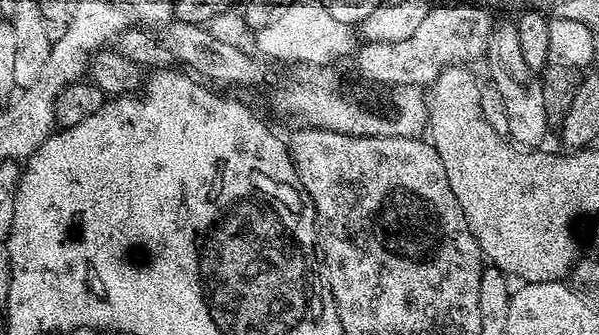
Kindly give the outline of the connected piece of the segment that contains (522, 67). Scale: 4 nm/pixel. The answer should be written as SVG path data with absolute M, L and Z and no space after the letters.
M499 21L489 36L488 50L484 57L490 74L489 81L494 84L504 101L507 111L508 138L522 148L536 148L543 142L550 127L544 107L544 92L541 79L526 63L519 43L518 30L513 21Z

